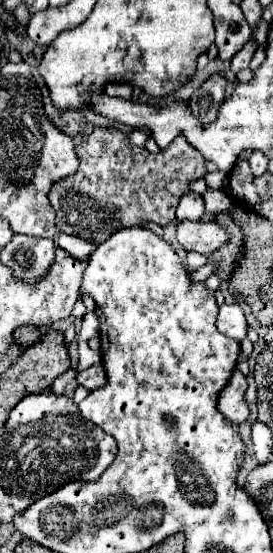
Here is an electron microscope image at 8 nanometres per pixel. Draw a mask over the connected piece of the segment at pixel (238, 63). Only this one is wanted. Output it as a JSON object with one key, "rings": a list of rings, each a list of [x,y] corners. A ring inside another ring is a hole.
{"rings":[[[250,40],[250,42],[232,58],[232,72],[234,72],[234,74],[240,72],[240,70],[244,70],[244,68],[248,68],[254,50],[256,50],[256,44]]]}

